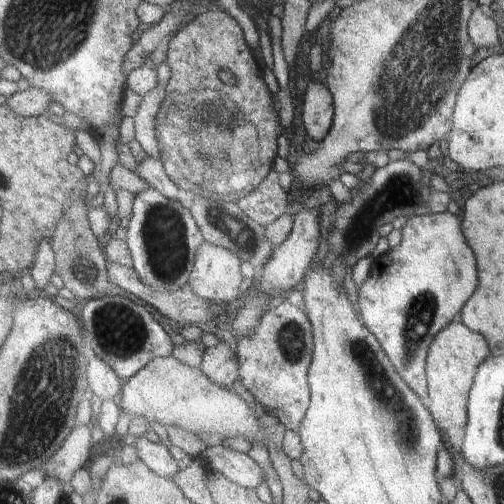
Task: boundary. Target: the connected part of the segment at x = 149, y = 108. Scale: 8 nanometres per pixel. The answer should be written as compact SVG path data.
M157 84L155 90L151 90L143 97L137 112L134 115L134 128L136 140L141 144L146 154L153 158L161 159L161 147L159 137L156 135L156 121L159 110L166 101L167 85Z

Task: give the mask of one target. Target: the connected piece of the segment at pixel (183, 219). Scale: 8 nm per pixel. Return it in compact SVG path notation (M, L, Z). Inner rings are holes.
M147 188L137 195L133 216L124 221L127 245L132 253L134 270L146 286L155 292L184 289L191 278L201 246L206 242L196 218L177 200L171 200L155 188Z

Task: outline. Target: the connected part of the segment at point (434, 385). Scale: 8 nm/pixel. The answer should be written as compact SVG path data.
M460 320L449 324L448 328L436 337L429 350L426 371L430 389L430 406L434 420L439 422L439 429L444 434L451 428L466 429L468 424L468 403L470 393L477 377L477 370L485 360L492 356L488 341L483 334L473 332Z

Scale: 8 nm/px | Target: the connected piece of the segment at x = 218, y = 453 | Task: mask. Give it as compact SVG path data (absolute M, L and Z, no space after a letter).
M223 443L209 446L205 450L203 460L206 465L229 477L229 480L249 490L257 490L260 484L266 483L265 472L259 468L259 464L251 456L235 452Z

